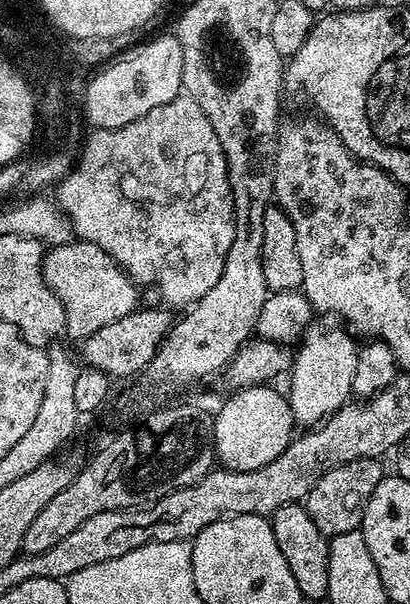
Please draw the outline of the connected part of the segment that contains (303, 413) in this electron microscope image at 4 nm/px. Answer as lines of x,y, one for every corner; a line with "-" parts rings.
328,316
315,319
301,335
301,346
293,355
288,373
290,384
286,389
292,418
297,425
317,425
349,401
357,364
358,344
354,341
353,335
341,323

